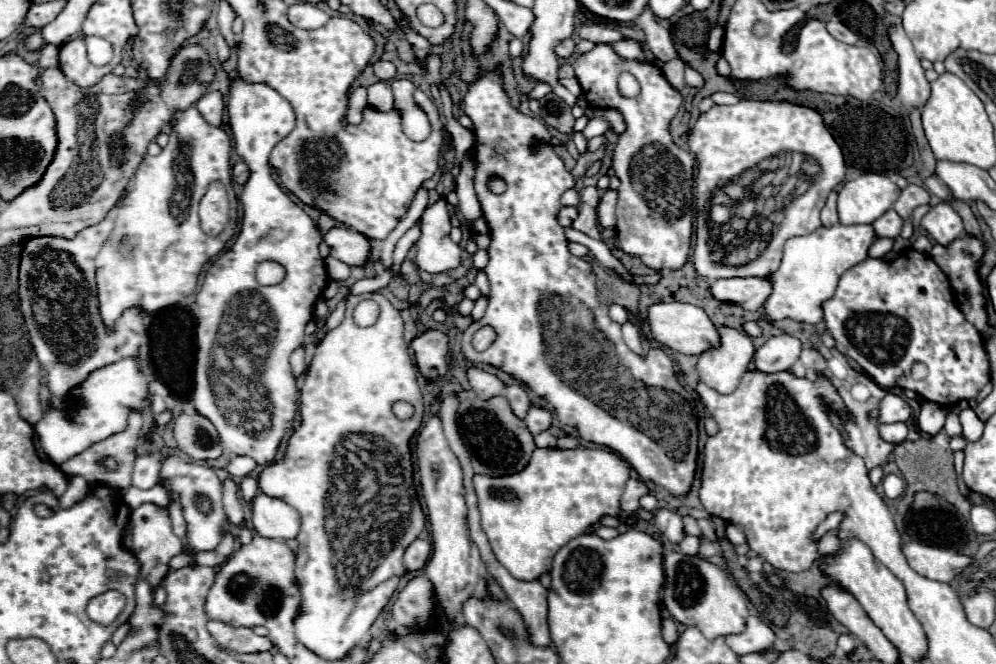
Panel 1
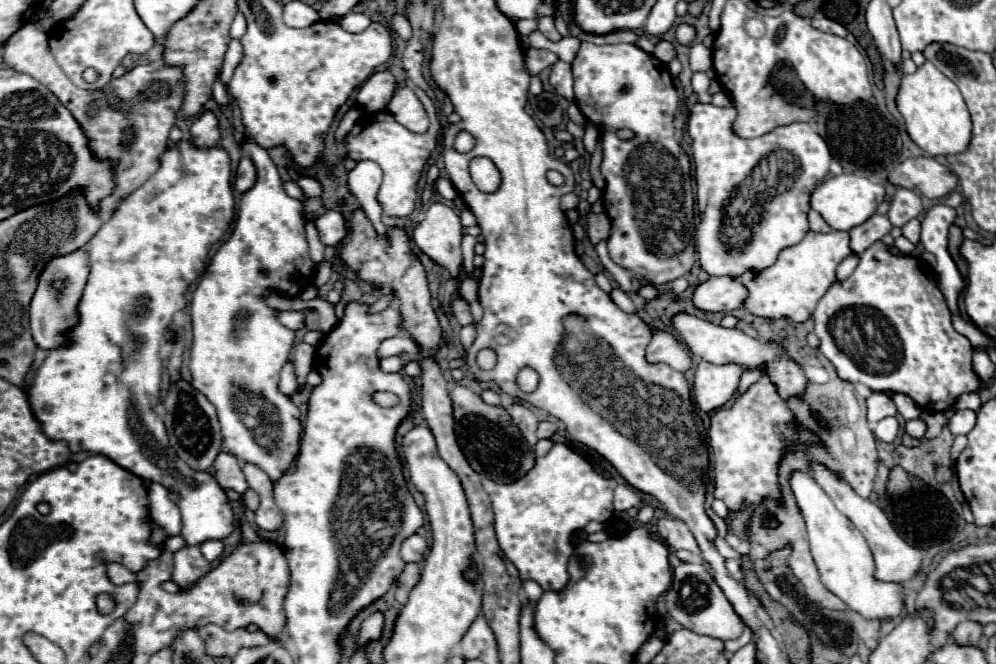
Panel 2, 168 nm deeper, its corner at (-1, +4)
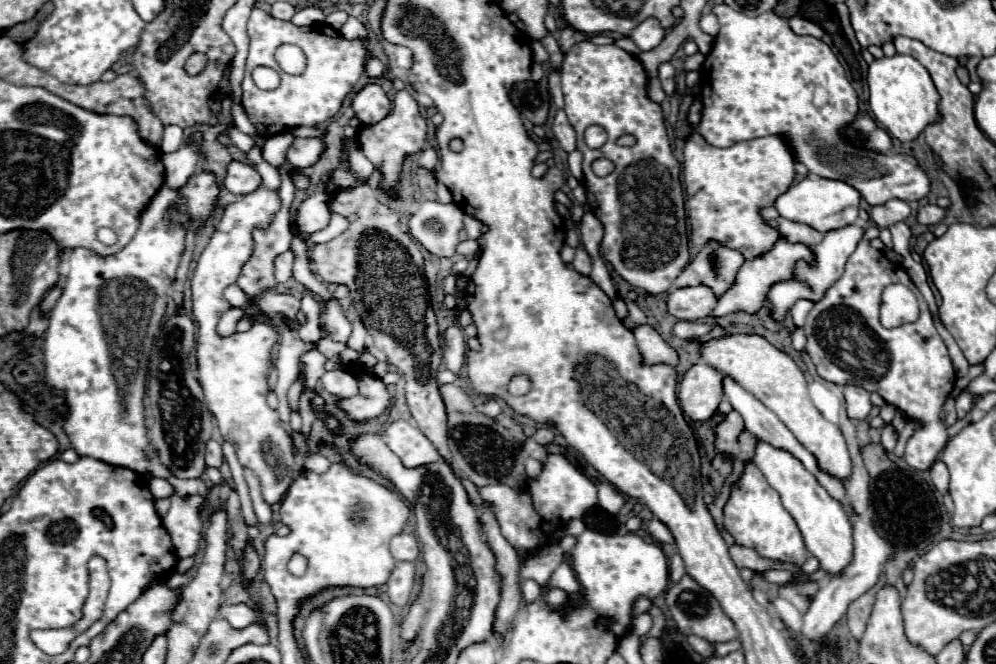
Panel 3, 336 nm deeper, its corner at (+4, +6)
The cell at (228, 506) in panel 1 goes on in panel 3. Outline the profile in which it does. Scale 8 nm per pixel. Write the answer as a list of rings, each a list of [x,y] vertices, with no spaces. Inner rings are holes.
[[[216,440],[206,442],[206,464],[214,466],[214,468],[220,468],[220,464],[222,464],[222,448]]]

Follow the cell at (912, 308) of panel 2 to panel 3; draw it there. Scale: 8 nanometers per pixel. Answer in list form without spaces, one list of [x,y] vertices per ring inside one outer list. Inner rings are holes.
[[[862,238],[850,254],[850,260],[846,260],[842,278],[808,312],[804,334],[804,350],[812,358],[820,378],[838,386],[854,384],[868,392],[878,392],[890,406],[916,422],[916,430],[906,442],[904,460],[914,470],[928,470],[948,442],[948,426],[942,424],[940,410],[954,388],[956,374],[946,344],[934,328],[928,304],[906,270],[894,266],[880,250],[874,250],[868,240]],[[894,282],[908,286],[916,294],[920,318],[912,324],[888,330],[880,324],[880,296],[882,290]]]

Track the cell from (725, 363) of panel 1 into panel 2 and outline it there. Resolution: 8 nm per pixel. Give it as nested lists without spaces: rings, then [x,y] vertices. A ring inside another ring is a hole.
[[[699,362],[693,384],[697,406],[703,412],[713,412],[721,408],[737,392],[741,374],[743,374],[743,366],[735,366],[735,364],[717,366],[711,362]]]

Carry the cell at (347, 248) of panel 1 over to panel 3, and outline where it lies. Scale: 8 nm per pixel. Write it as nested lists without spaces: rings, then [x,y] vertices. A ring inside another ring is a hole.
[[[316,192],[302,200],[294,212],[294,226],[302,234],[312,234],[328,226],[330,210],[328,210],[330,196],[326,192]]]

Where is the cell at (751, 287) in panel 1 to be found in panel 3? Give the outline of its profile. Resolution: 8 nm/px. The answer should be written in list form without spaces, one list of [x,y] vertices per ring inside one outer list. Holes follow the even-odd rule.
[[[694,286],[694,288],[678,288],[668,294],[666,306],[668,314],[678,320],[700,320],[706,318],[714,306],[716,296],[706,286]]]

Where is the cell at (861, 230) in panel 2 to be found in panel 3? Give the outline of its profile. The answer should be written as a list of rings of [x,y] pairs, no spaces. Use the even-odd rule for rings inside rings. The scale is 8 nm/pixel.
[[[846,226],[840,230],[828,232],[820,244],[810,248],[814,252],[814,264],[806,264],[806,260],[798,260],[798,264],[794,266],[794,276],[790,276],[790,280],[782,280],[782,282],[770,286],[770,292],[766,294],[766,308],[770,312],[770,318],[776,324],[784,324],[786,314],[796,304],[796,300],[810,300],[810,302],[822,300],[826,290],[842,276],[844,262],[854,252],[854,248],[862,240],[862,236],[864,236],[862,226]]]

